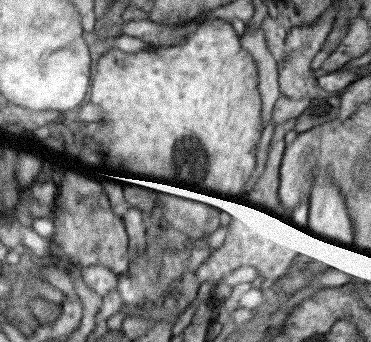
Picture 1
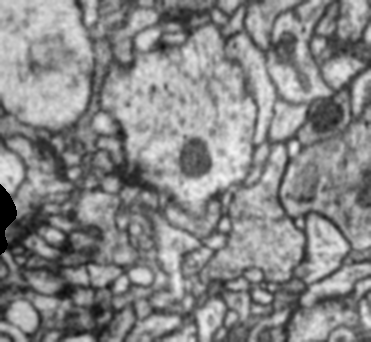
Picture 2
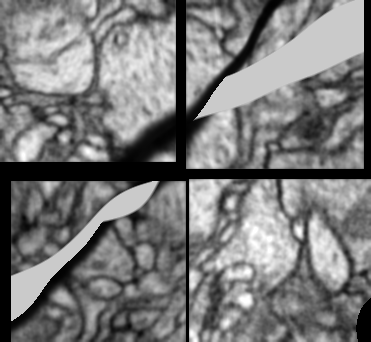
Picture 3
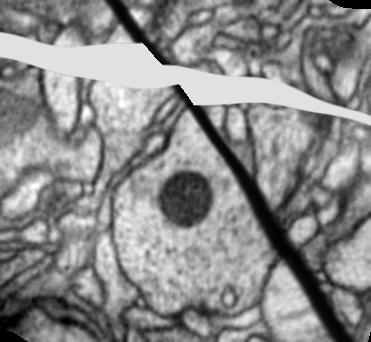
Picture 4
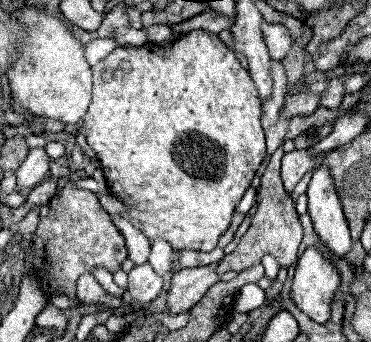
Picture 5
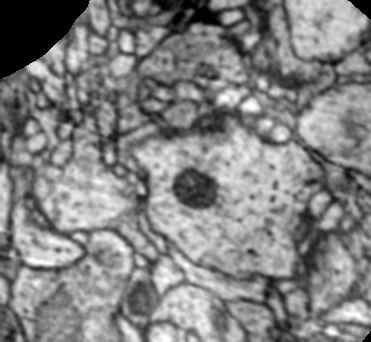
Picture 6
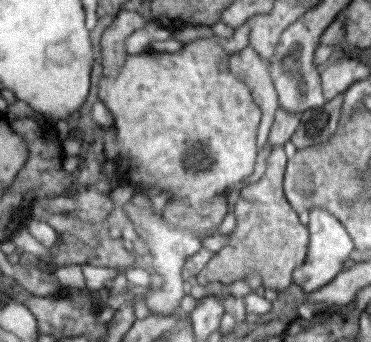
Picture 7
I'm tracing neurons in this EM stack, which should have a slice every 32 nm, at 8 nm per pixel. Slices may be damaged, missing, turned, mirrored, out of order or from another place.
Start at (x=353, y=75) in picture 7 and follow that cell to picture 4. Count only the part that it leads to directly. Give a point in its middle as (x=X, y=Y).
(x=33, y=235)

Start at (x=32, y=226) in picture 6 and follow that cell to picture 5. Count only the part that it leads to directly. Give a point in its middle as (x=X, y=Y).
(x=324, y=206)

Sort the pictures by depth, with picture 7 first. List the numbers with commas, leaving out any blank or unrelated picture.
7, 2, 6, 1, 3, 4, 5

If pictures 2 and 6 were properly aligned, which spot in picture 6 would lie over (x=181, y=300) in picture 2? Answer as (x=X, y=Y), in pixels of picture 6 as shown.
(x=83, y=78)

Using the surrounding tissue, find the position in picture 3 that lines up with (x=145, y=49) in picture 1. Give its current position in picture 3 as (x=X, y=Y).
(x=138, y=19)

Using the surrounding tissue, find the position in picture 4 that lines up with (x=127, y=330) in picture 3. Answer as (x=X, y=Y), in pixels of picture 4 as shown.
(x=264, y=22)

